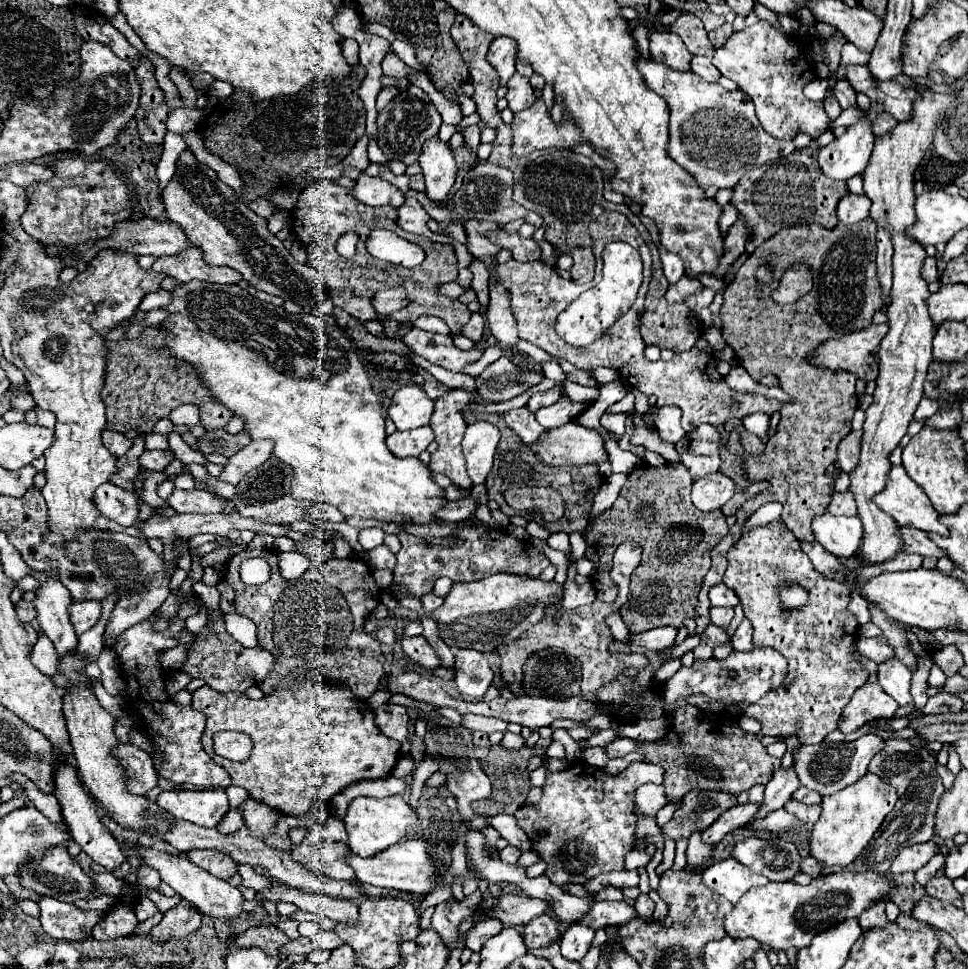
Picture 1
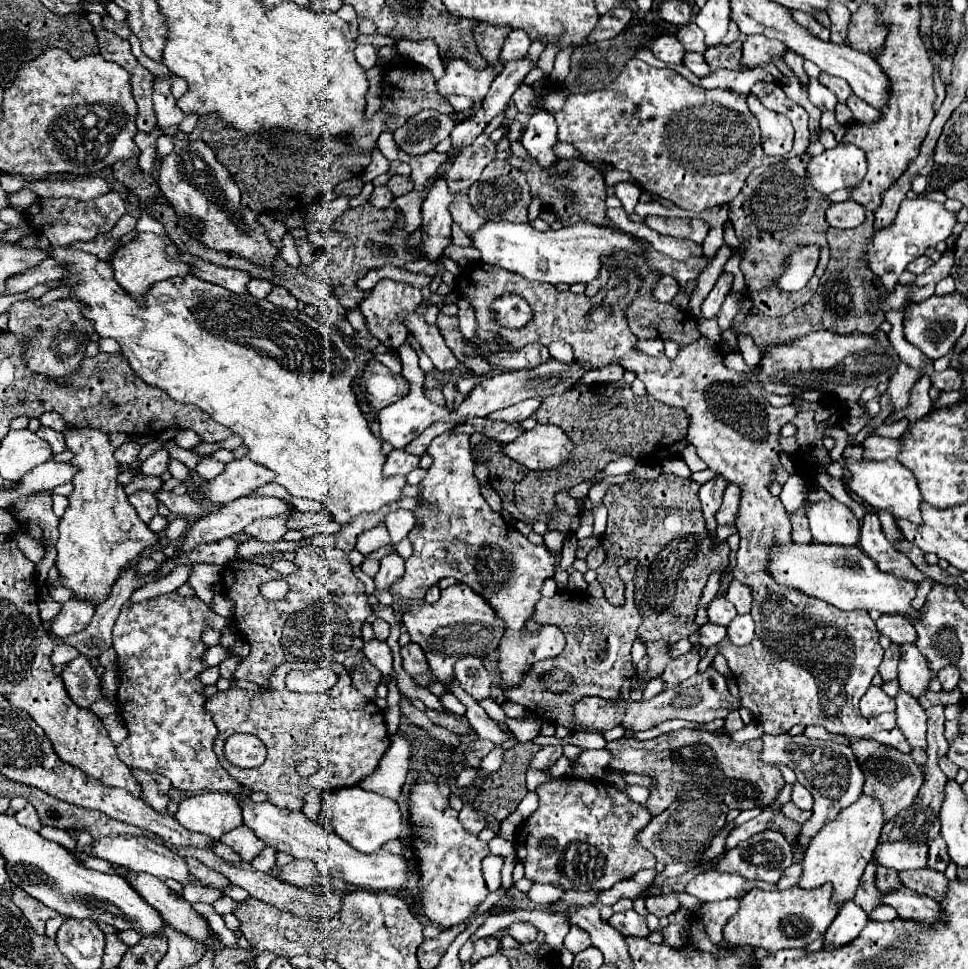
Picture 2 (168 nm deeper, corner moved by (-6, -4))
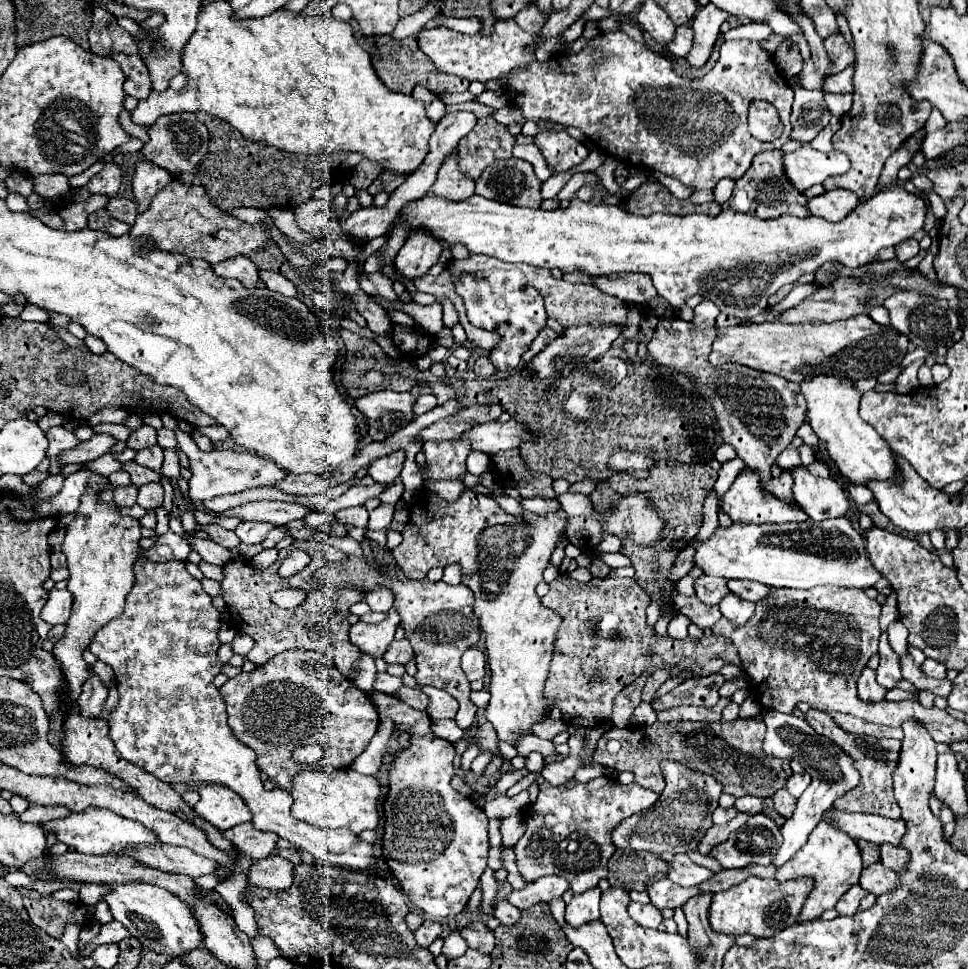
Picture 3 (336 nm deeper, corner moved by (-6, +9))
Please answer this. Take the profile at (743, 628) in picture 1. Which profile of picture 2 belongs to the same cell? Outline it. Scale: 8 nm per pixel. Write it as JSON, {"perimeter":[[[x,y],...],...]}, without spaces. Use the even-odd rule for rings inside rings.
{"perimeter":[[[736,615],[734,621],[728,625],[728,637],[732,645],[750,645],[754,639],[754,621],[750,615]]]}

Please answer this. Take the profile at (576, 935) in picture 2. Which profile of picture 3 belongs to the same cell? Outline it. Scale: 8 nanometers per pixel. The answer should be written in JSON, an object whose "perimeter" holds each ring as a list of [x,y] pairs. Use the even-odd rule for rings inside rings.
{"perimeter":[[[594,886],[582,894],[574,894],[574,898],[566,904],[566,922],[570,926],[582,926],[586,922],[598,920],[598,904],[600,904],[600,888]]]}

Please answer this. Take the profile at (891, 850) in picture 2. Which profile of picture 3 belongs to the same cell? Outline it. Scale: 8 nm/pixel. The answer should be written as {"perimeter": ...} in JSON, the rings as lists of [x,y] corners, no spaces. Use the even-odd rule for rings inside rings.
{"perimeter":[[[828,810],[826,820],[846,832],[848,836],[868,840],[874,844],[892,844],[898,846],[898,840],[902,840],[902,832],[906,832],[906,824],[902,820],[890,820],[876,814],[862,814],[862,812],[842,812],[842,810]]]}

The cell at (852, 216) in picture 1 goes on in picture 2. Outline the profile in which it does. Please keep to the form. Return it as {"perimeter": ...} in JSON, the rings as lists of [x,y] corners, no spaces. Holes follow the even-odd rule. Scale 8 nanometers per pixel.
{"perimeter":[[[848,199],[842,203],[832,203],[826,211],[826,221],[830,223],[830,227],[836,227],[836,229],[858,227],[858,225],[862,225],[864,219],[866,219],[866,209],[862,205],[858,205],[854,199]]]}

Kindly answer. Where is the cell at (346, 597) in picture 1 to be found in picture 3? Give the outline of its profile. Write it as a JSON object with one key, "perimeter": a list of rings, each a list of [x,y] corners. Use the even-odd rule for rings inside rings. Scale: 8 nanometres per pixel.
{"perimeter":[[[294,540],[288,548],[280,550],[278,560],[268,568],[268,570],[254,570],[248,562],[244,560],[230,560],[222,566],[224,578],[222,578],[222,598],[228,604],[230,610],[230,620],[232,626],[238,628],[238,632],[244,632],[248,636],[254,638],[254,648],[248,652],[248,660],[252,660],[254,664],[264,664],[270,658],[274,658],[278,652],[286,652],[286,650],[314,650],[324,654],[328,660],[334,662],[334,666],[344,674],[344,676],[352,676],[354,672],[354,664],[360,658],[360,650],[350,644],[348,640],[348,608],[356,602],[360,602],[364,598],[362,592],[358,590],[338,590],[334,594],[328,594],[320,588],[314,588],[312,582],[312,574],[316,568],[324,566],[326,562],[340,562],[344,558],[344,552],[336,550],[331,546],[326,546],[322,542],[314,542],[314,540]],[[294,548],[302,548],[304,552],[310,554],[310,564],[300,570],[298,574],[290,576],[290,578],[280,578],[278,576],[278,568],[280,562],[294,550]],[[284,588],[298,588],[298,590],[306,590],[306,604],[296,606],[294,610],[282,610],[278,608],[270,594],[276,590],[284,590]]]}

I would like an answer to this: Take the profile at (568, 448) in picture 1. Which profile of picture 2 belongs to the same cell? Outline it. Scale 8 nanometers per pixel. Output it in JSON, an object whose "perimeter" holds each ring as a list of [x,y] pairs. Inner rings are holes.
{"perimeter":[[[536,425],[516,441],[504,445],[504,453],[534,471],[552,471],[570,459],[576,449],[566,431],[556,425]]]}

